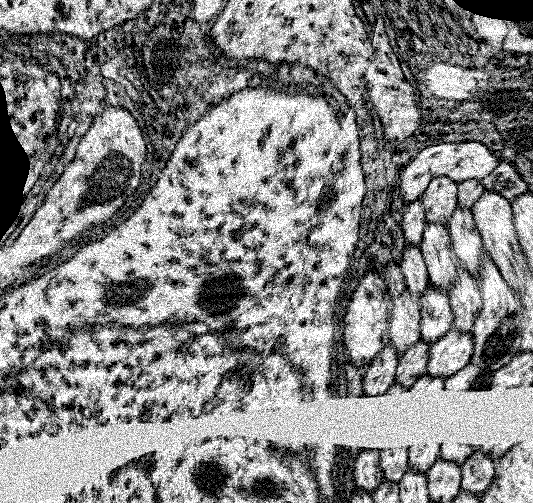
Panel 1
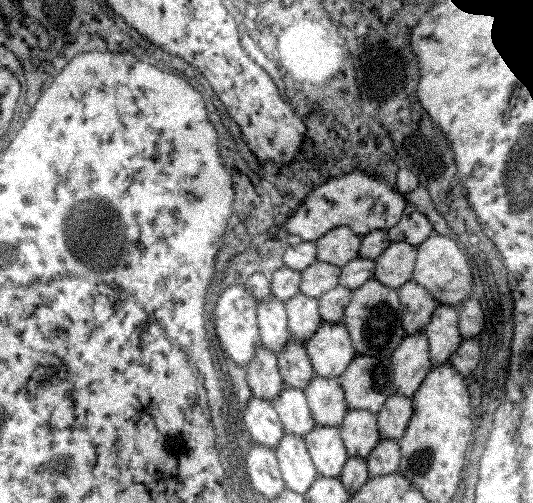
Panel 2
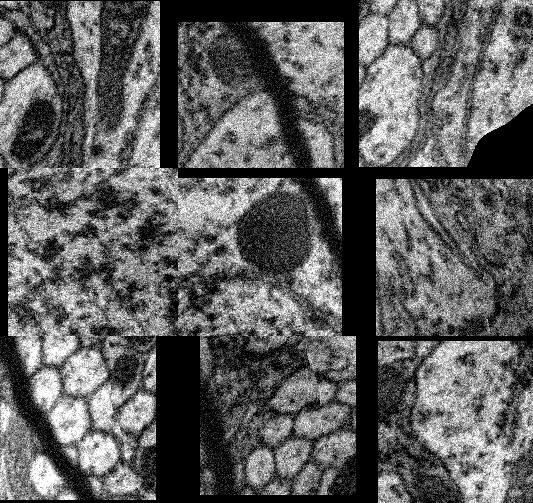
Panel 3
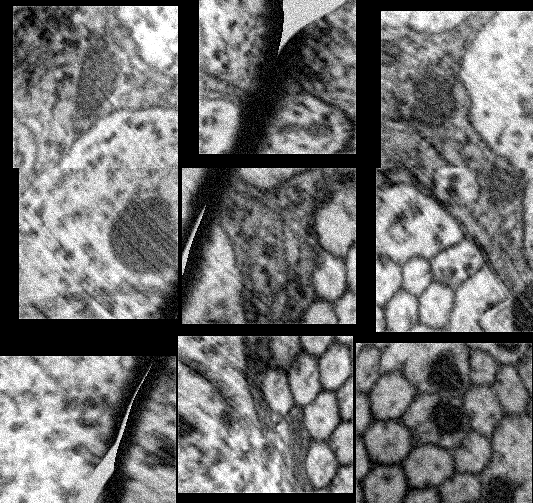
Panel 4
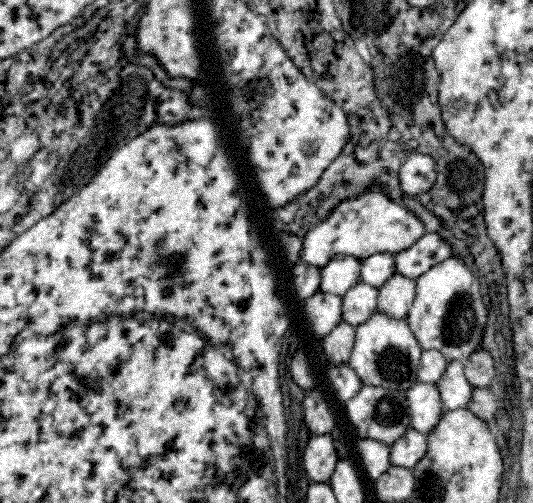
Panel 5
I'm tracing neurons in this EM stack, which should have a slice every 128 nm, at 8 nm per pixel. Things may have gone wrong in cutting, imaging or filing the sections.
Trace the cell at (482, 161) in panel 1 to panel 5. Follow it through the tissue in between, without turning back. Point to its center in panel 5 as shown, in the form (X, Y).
(369, 224)

